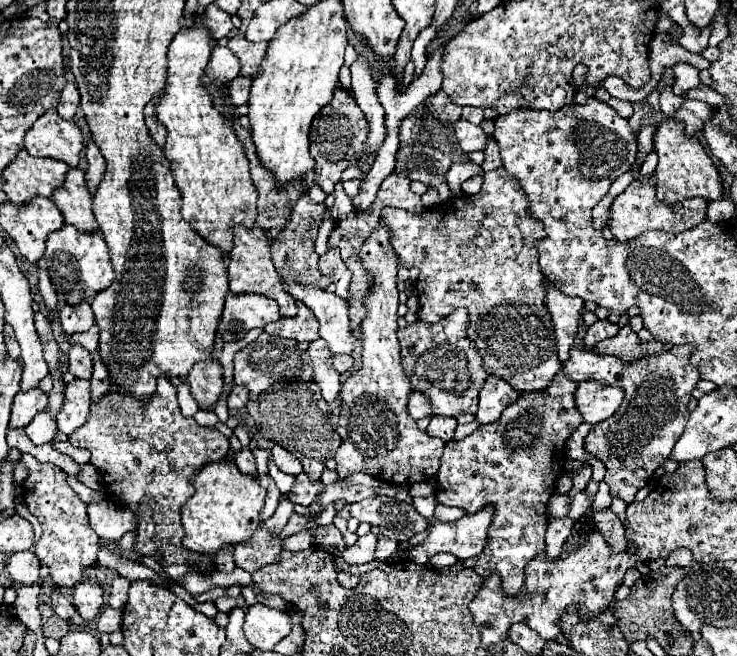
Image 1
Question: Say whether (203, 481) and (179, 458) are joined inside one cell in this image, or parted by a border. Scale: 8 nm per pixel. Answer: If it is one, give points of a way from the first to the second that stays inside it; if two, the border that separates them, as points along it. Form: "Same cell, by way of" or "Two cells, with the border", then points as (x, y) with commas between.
Two cells, with the border (185, 533), (182, 528), (180, 510), (194, 495), (194, 476), (199, 472), (199, 469), (206, 467), (206, 464), (226, 459)

